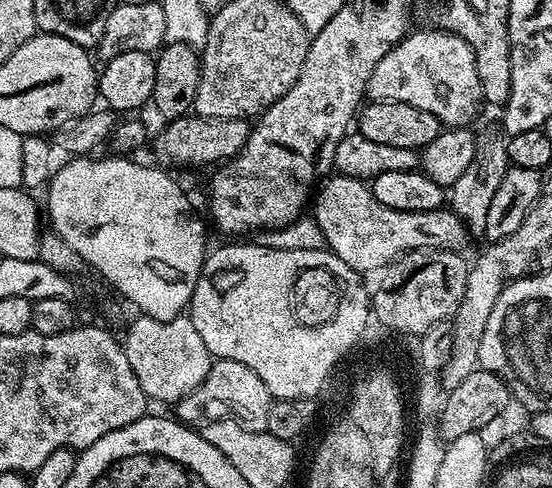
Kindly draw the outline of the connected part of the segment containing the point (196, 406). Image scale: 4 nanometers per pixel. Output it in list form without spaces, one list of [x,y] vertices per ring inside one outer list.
[[[213,359],[212,368],[206,374],[206,378],[189,396],[183,396],[175,405],[174,416],[175,419],[189,426],[199,426],[205,420],[227,420],[231,418],[237,420],[240,424],[245,424],[250,430],[263,432],[267,426],[273,401],[274,397],[270,394],[270,390],[266,390],[266,382],[262,382],[262,378],[258,378],[258,374],[254,374],[254,370],[250,370],[250,366],[242,366],[242,362]]]

